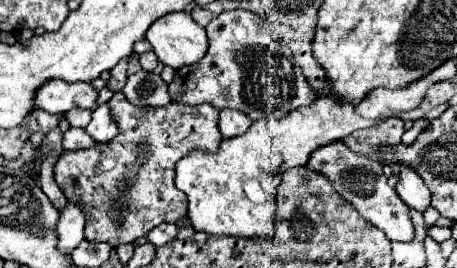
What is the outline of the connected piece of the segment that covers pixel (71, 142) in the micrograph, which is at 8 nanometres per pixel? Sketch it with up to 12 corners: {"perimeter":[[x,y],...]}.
{"perimeter":[[71,127],[63,137],[63,151],[99,145],[85,129]]}

